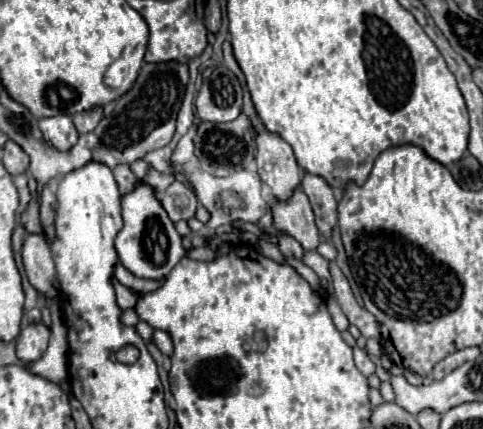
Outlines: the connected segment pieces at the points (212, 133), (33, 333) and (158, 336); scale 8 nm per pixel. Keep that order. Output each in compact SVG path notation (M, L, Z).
M245 114L237 116L231 122L215 124L215 122L201 122L197 136L195 136L195 156L201 164L221 166L227 170L243 170L255 162L255 144L253 144L253 130L249 118Z
M29 324L25 326L19 336L17 336L17 344L15 344L15 354L19 360L23 360L25 364L31 364L35 360L39 360L47 348L49 342L49 328L45 324Z
M155 330L153 340L155 340L157 348L159 348L165 356L171 356L171 354L173 354L173 342L171 342L169 332L165 332L165 330Z

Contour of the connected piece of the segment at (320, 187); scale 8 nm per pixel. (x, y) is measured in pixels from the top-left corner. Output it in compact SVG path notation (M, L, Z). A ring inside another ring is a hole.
M305 172L303 180L301 180L301 190L311 200L319 232L325 238L329 238L331 228L337 224L337 200L335 200L333 188L327 184L327 180L323 176Z

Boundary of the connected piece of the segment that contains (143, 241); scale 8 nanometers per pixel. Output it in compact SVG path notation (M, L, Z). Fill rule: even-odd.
M141 180L137 186L133 186L133 190L121 194L121 216L123 228L115 238L115 250L121 264L139 278L157 280L167 276L173 266L185 256L185 250L181 246L181 236L177 234L175 224L169 220L165 208L147 182Z

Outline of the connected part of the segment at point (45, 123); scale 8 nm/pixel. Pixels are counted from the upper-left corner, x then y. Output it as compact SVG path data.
M67 114L41 118L39 128L43 132L45 142L59 152L69 152L77 144L77 130L73 126L71 116Z

